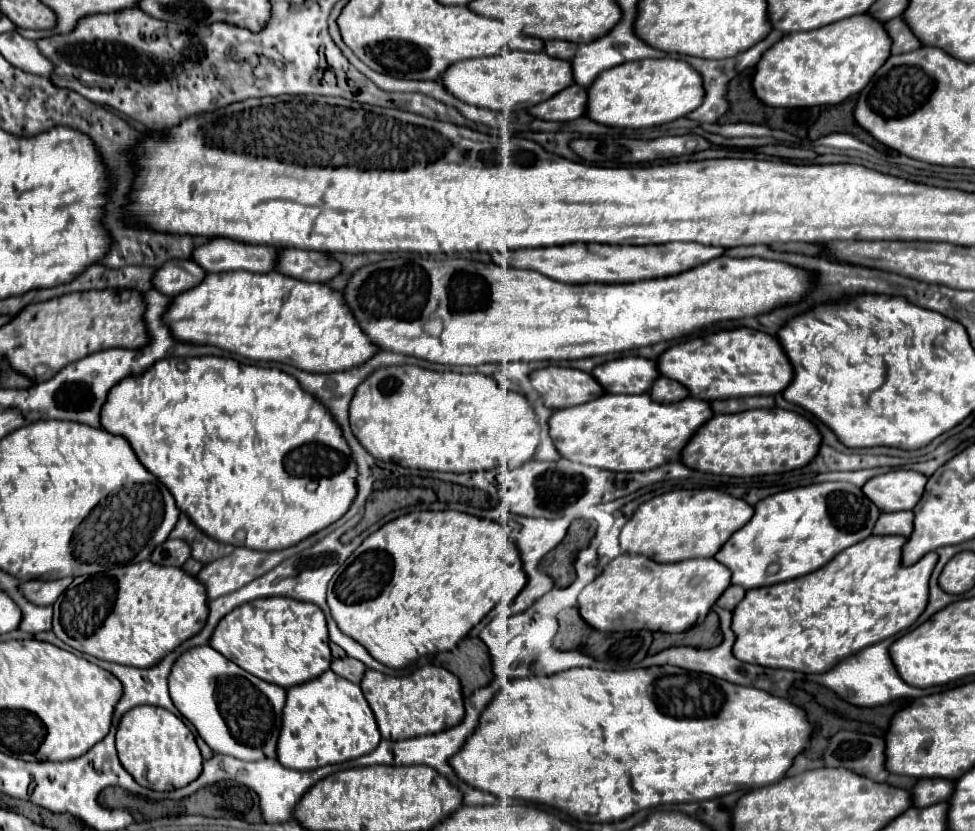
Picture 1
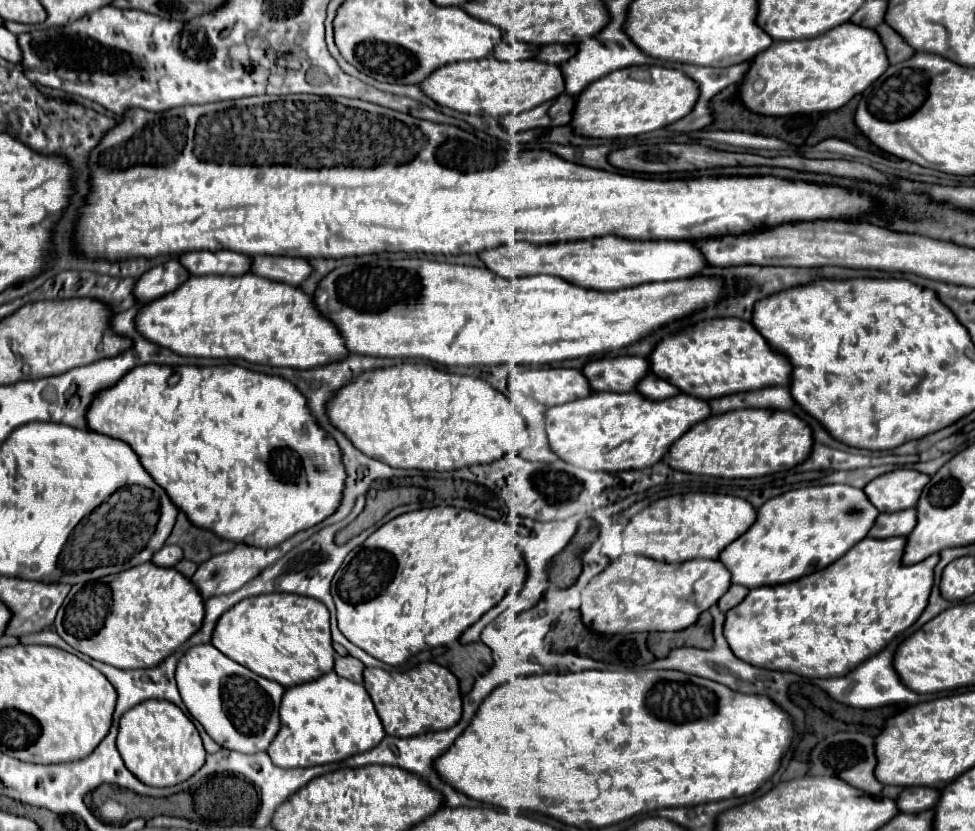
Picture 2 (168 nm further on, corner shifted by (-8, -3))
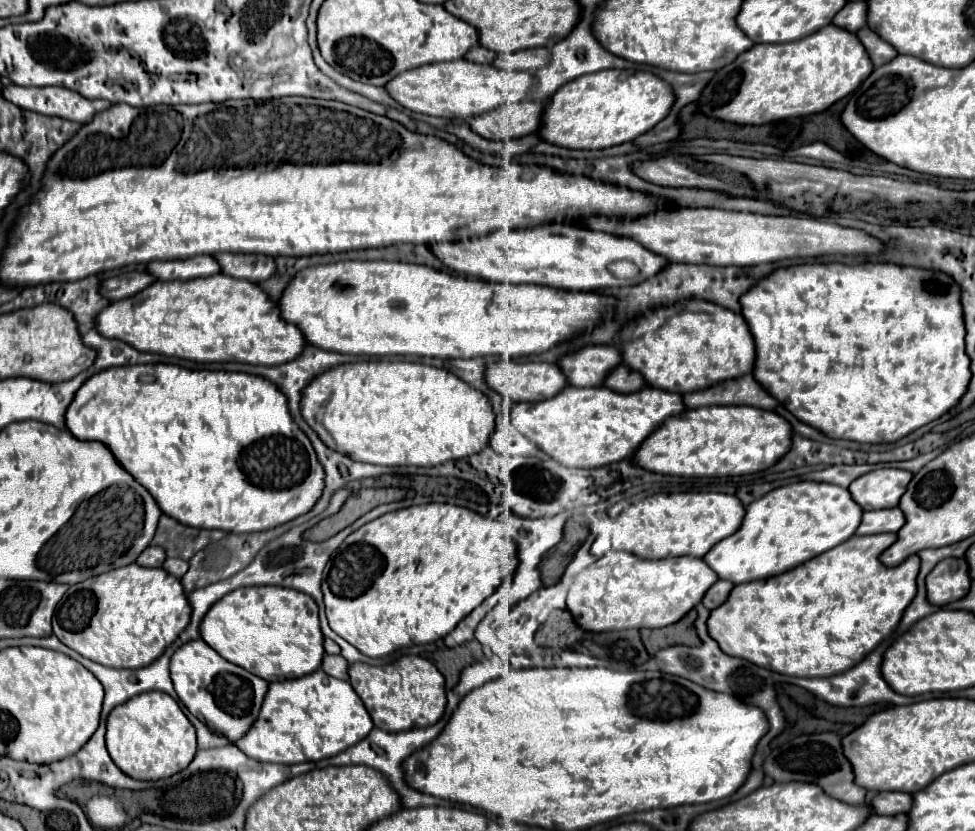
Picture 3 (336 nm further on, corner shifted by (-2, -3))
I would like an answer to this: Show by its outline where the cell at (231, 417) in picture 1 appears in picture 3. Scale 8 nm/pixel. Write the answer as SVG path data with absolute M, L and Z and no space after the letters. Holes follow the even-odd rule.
M132 365L132 367L114 367L100 371L92 375L74 395L74 401L70 403L66 411L66 425L70 433L74 433L76 439L92 439L100 441L110 447L114 457L120 461L120 465L126 471L132 471L134 479L142 483L148 491L152 491L154 499L158 501L160 509L184 523L184 525L206 525L206 529L220 529L226 533L256 533L256 531L268 531L274 527L280 527L304 513L308 513L316 499L320 499L320 491L324 491L324 467L320 467L320 461L316 459L316 451L310 443L310 439L296 427L290 411L288 411L288 399L284 399L284 393L274 385L268 383L264 377L238 373L238 371L190 371L178 365Z

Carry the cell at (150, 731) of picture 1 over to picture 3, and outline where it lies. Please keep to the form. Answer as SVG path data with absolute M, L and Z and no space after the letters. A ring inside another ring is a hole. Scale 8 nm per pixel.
M142 693L112 709L108 715L106 747L112 761L130 777L142 781L158 781L180 773L190 765L198 747L196 731L178 703L164 693Z

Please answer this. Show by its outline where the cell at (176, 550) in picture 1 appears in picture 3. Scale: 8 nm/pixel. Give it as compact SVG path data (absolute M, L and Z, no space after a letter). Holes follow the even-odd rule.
M148 547L140 553L136 563L142 567L162 567L164 559L166 559L166 551L162 547Z

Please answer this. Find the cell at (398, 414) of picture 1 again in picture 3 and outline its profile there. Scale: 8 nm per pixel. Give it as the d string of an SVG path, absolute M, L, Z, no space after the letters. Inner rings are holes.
M408 361L338 365L302 391L302 417L334 451L372 465L436 467L486 447L496 429L490 399L454 373Z

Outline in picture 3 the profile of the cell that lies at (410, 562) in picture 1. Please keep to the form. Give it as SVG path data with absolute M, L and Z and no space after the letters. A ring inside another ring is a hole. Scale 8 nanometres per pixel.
M448 503L414 505L362 525L338 547L322 581L326 617L330 627L364 655L386 657L402 647L446 637L500 587L504 577L514 577L516 567L516 543L502 531L498 521Z

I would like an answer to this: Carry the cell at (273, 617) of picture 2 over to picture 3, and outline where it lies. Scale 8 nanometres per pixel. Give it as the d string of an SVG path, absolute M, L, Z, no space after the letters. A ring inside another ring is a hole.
M244 587L238 591L228 593L222 597L204 617L200 625L200 637L226 661L266 679L268 683L274 681L288 681L288 679L298 679L304 675L314 673L320 669L320 659L324 657L324 647L322 647L322 631L320 631L320 621L318 621L318 605L314 599L306 593L294 591L294 589L284 589L284 587Z

